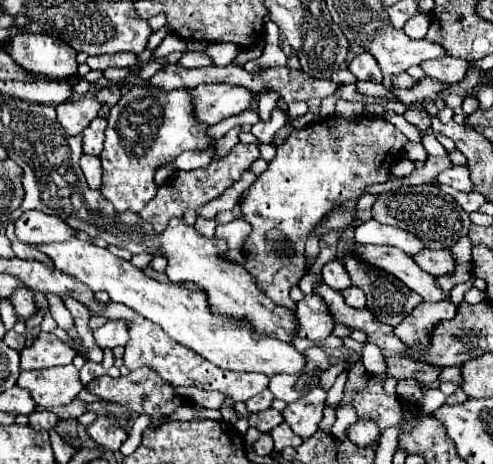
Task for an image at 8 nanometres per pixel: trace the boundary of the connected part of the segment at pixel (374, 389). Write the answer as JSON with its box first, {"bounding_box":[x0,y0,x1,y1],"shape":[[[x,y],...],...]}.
{"bounding_box":[354,377,404,429],"shape":[[[372,377],[368,381],[368,387],[354,397],[354,407],[360,417],[370,415],[372,419],[376,419],[380,429],[388,429],[390,425],[404,421],[400,399],[386,395],[382,389],[382,383],[374,381]]]}

